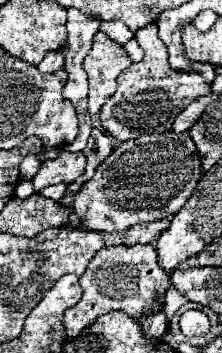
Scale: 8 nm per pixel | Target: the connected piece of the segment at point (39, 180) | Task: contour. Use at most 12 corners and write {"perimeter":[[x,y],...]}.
{"perimeter":[[83,152],[45,160],[31,178],[33,190],[71,184],[85,172]]}

